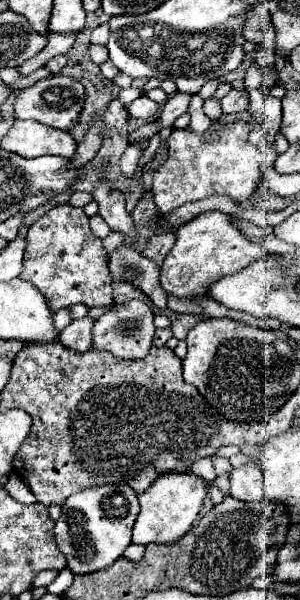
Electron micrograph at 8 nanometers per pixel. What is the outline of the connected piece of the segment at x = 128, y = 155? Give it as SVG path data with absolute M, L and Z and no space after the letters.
M130 144L130 146L126 148L126 152L122 154L122 158L120 158L120 162L118 162L122 176L132 178L132 174L136 172L136 166L138 166L138 160L140 160L142 154L144 154L144 152L142 152L136 144Z

